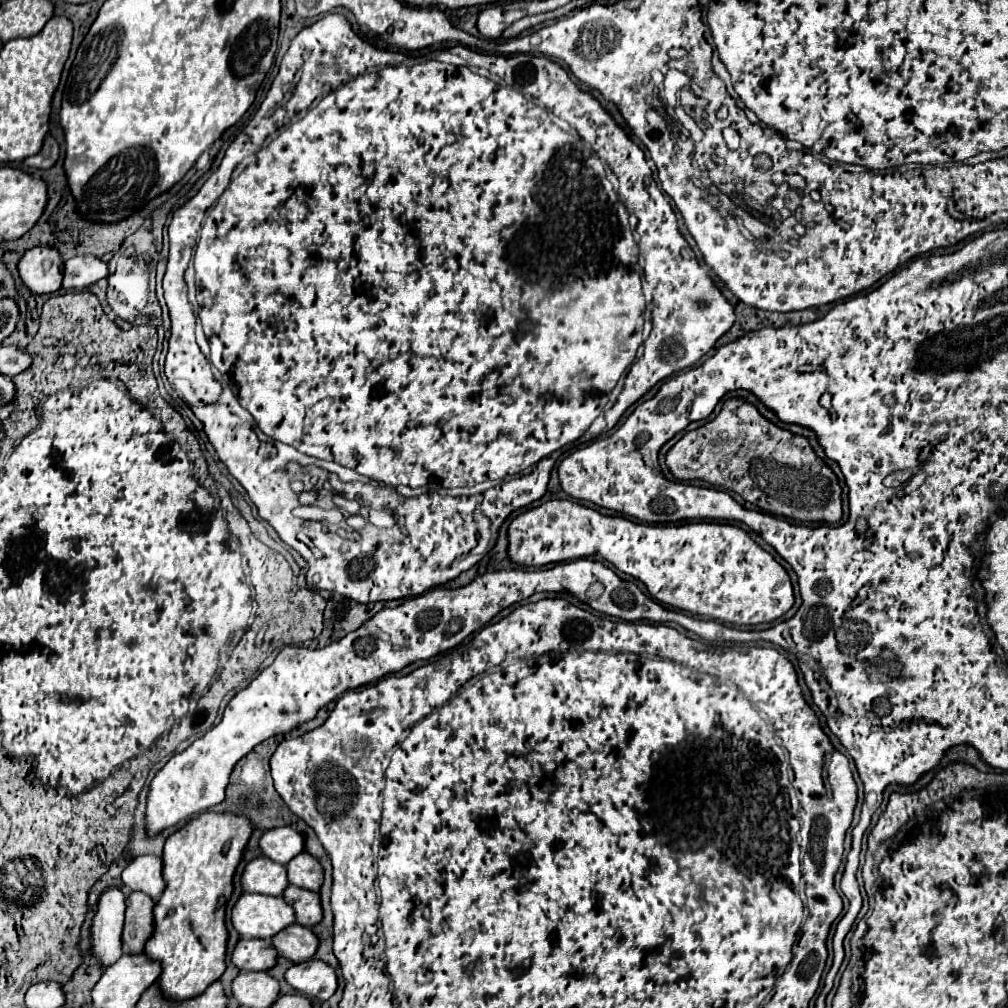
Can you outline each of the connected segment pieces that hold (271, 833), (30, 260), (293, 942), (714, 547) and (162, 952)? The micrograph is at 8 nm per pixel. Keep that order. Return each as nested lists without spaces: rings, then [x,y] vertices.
[[[291,827],[267,829],[259,839],[261,853],[281,865],[289,863],[295,855],[303,851],[303,837]]]
[[[33,247],[17,263],[21,283],[35,295],[55,293],[61,285],[63,261],[55,249]]]
[[[289,925],[281,929],[277,935],[273,935],[273,945],[279,953],[279,957],[285,957],[293,963],[301,963],[305,959],[311,959],[317,951],[317,937],[309,927],[303,925]]]
[[[547,501],[519,513],[507,529],[507,555],[519,567],[599,555],[619,571],[643,581],[649,593],[671,607],[729,625],[761,625],[783,617],[795,603],[789,573],[741,527],[707,521],[645,525],[601,515],[575,501]]]
[[[205,813],[189,821],[181,831],[171,835],[163,849],[163,877],[165,891],[153,907],[153,935],[145,943],[145,955],[161,963],[159,983],[161,995],[169,1001],[187,1001],[201,995],[225,971],[225,901],[233,891],[233,873],[241,861],[241,853],[249,841],[251,823],[245,817],[227,813]]]

